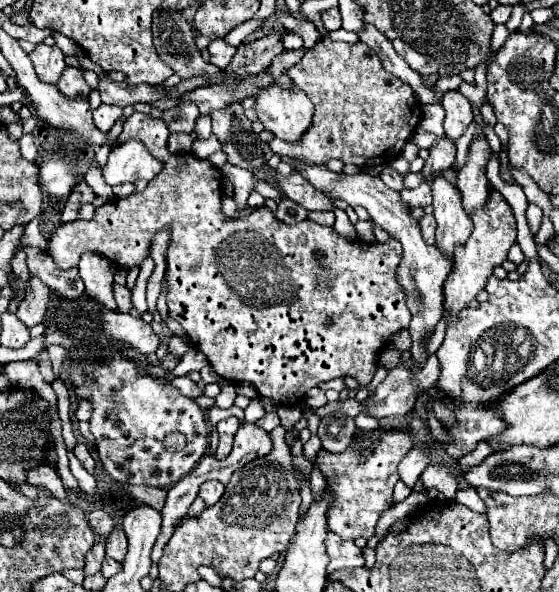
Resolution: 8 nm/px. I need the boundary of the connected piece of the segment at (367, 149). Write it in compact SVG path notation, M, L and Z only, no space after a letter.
M320 39L288 73L314 103L316 111L312 127L304 133L300 143L272 139L270 149L280 157L304 159L320 165L330 159L340 159L358 167L386 165L400 155L420 123L422 111L412 89L384 71L378 55L362 41L334 43L330 39Z

